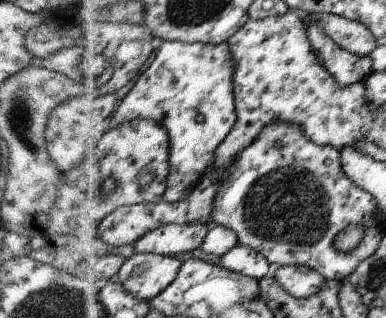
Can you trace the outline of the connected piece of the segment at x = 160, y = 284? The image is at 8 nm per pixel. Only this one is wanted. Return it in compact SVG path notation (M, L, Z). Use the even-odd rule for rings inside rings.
M141 252L127 259L116 279L131 294L152 302L179 278L181 270L179 258Z

